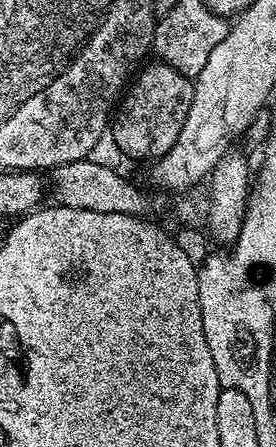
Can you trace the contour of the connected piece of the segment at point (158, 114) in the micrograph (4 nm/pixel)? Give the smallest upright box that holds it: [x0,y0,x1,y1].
[109,63,194,161]

